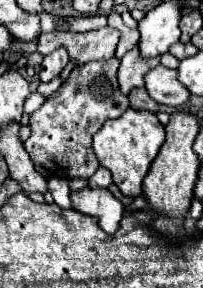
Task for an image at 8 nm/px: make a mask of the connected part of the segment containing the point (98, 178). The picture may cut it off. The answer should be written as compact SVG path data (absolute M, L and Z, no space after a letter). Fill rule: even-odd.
M99 168L91 178L89 178L89 188L109 188L111 184L111 172L107 168Z

